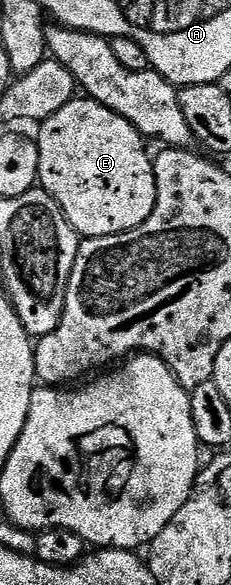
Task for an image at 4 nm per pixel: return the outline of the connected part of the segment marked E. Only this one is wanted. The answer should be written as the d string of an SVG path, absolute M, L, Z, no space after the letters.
M75 99L60 107L56 115L41 122L37 129L36 140L42 152L42 167L38 170L41 188L56 199L70 226L83 238L126 233L143 225L152 215L156 207L154 163L151 154L146 154L147 142L128 119L95 101Z

